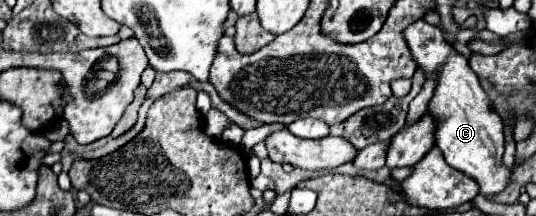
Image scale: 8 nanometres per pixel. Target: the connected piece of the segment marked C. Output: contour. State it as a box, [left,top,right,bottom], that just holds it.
[405,21,511,197]

